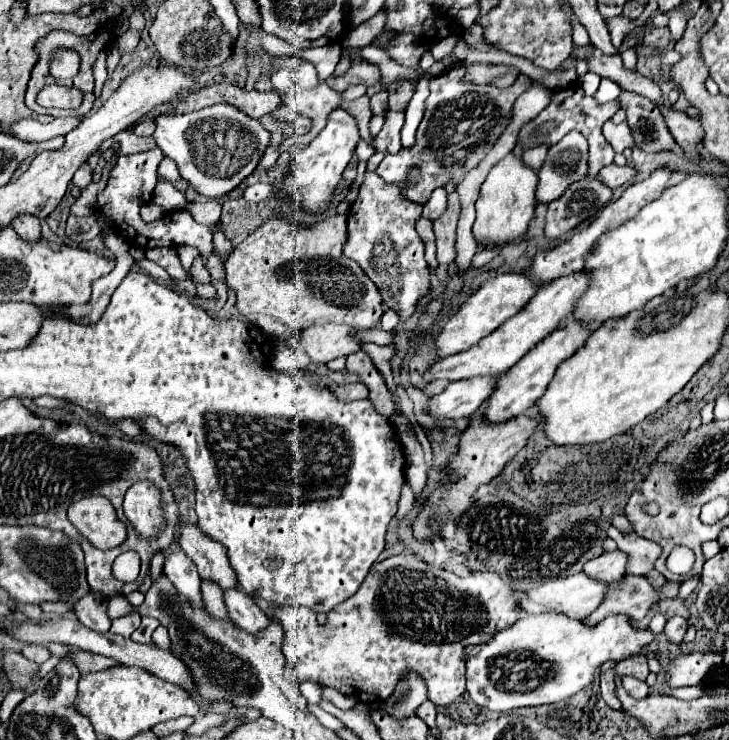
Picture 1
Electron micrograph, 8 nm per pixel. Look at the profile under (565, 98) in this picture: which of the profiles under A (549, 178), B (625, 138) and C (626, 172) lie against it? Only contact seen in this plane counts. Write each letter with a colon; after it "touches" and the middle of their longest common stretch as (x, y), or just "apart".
A: touches (587, 144)
B: touches (605, 137)
C: touches (603, 167)

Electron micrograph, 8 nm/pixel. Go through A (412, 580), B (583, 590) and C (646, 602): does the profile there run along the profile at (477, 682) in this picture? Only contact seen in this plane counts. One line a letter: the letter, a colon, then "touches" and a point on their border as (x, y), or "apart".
A: touches (482, 643)
B: touches (554, 613)
C: touches (605, 618)

